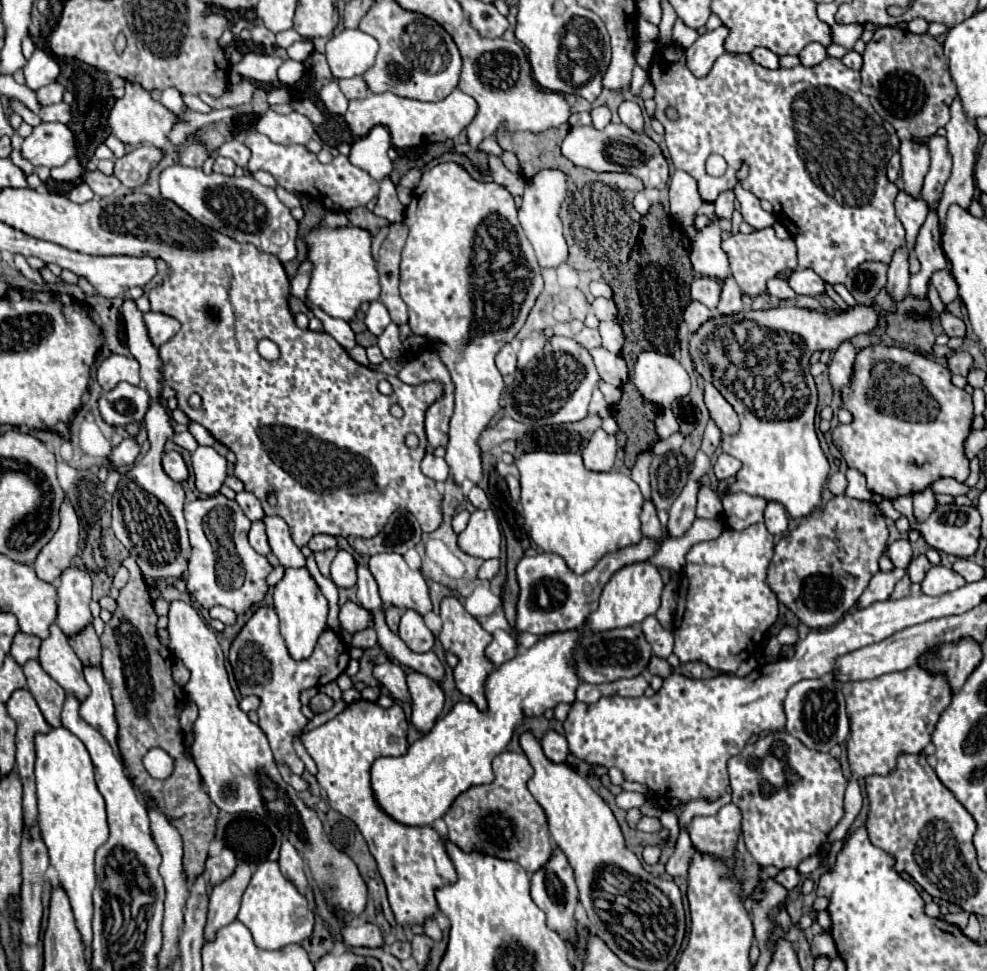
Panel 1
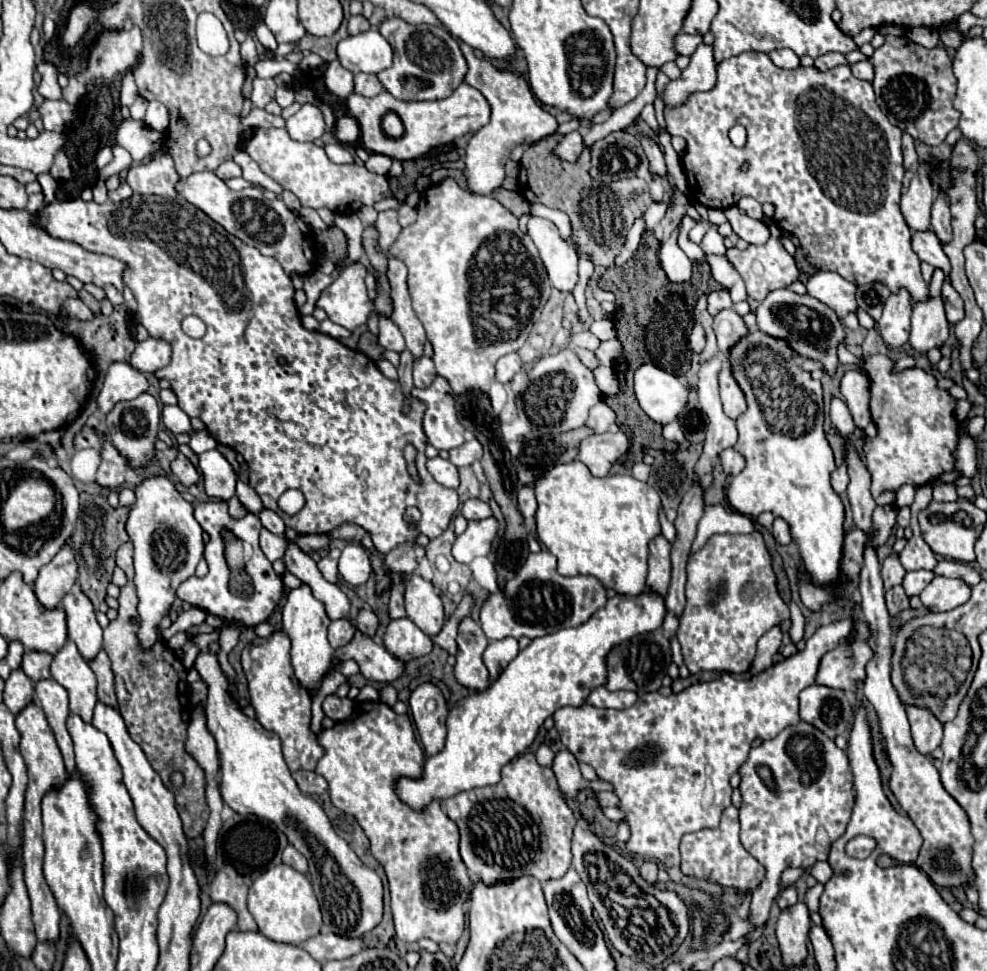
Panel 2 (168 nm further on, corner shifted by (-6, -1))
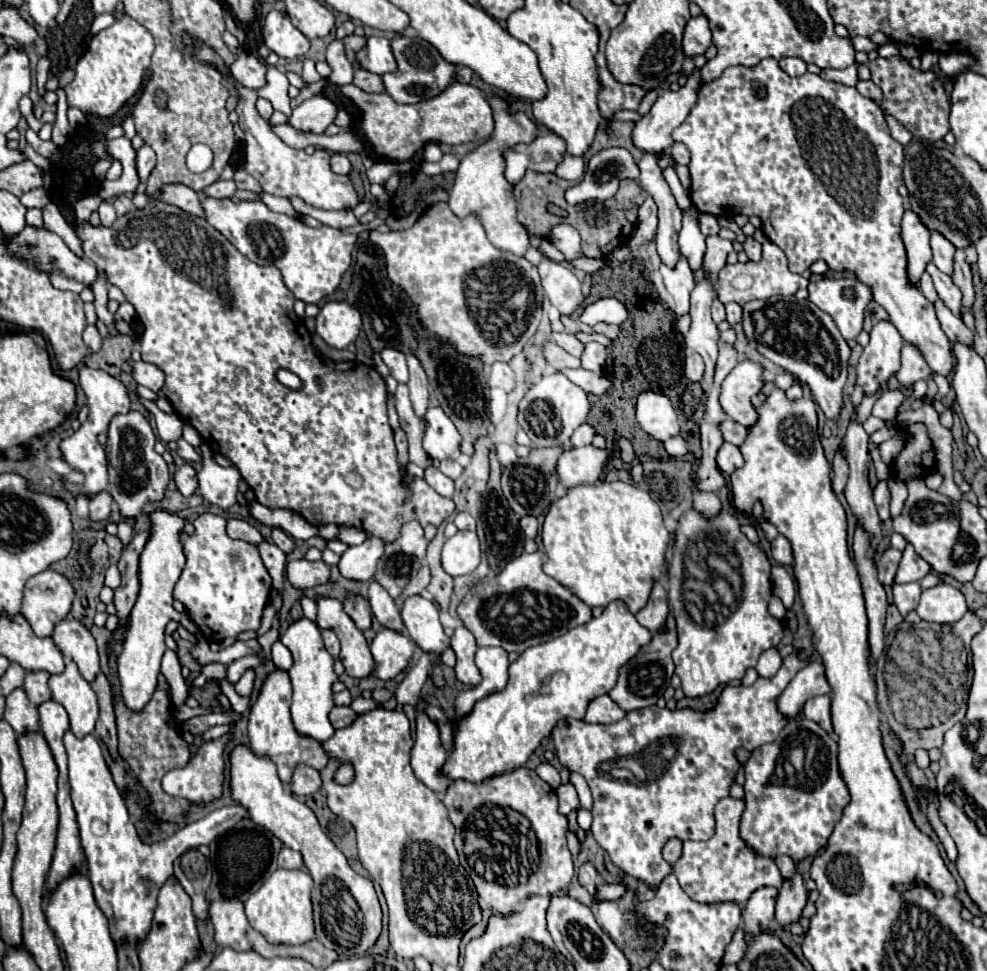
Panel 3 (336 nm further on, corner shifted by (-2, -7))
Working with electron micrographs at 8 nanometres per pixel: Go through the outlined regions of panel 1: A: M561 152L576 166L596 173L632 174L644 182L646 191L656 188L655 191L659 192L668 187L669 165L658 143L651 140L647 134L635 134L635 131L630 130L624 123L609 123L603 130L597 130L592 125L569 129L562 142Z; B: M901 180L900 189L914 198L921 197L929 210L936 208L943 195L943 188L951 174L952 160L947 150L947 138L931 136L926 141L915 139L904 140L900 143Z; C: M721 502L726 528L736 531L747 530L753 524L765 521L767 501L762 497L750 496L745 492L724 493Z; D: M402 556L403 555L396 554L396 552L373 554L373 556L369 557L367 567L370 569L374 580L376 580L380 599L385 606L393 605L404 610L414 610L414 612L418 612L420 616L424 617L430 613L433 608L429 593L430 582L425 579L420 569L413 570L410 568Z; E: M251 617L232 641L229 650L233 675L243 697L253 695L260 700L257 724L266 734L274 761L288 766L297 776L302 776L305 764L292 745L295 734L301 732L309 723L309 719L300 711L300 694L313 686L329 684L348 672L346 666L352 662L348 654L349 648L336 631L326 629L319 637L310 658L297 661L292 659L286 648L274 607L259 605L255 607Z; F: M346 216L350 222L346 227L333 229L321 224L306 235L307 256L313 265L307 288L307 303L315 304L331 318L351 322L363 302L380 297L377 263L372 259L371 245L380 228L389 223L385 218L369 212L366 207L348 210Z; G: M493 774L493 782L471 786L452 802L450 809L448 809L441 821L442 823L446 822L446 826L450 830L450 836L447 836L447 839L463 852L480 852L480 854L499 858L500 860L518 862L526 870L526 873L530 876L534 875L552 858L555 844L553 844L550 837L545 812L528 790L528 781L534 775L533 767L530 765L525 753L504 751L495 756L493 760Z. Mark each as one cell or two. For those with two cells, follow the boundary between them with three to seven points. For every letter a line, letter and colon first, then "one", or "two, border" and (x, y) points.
A: one
B: two, border (926, 141), (930, 160), (923, 179), (920, 191), (921, 196)
C: one
D: one
E: one
F: two, border (350, 225), (362, 227), (372, 237)
G: one

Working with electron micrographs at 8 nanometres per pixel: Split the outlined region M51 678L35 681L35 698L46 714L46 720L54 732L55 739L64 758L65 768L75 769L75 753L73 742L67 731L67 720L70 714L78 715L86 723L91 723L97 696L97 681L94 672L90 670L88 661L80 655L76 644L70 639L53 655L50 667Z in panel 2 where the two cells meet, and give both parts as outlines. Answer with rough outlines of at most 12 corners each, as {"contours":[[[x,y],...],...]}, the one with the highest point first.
{"contours":[[[73,641],[53,655],[51,678],[71,714],[91,723],[96,676]],[[55,679],[35,681],[35,698],[64,758],[75,769],[67,731],[69,696]]]}

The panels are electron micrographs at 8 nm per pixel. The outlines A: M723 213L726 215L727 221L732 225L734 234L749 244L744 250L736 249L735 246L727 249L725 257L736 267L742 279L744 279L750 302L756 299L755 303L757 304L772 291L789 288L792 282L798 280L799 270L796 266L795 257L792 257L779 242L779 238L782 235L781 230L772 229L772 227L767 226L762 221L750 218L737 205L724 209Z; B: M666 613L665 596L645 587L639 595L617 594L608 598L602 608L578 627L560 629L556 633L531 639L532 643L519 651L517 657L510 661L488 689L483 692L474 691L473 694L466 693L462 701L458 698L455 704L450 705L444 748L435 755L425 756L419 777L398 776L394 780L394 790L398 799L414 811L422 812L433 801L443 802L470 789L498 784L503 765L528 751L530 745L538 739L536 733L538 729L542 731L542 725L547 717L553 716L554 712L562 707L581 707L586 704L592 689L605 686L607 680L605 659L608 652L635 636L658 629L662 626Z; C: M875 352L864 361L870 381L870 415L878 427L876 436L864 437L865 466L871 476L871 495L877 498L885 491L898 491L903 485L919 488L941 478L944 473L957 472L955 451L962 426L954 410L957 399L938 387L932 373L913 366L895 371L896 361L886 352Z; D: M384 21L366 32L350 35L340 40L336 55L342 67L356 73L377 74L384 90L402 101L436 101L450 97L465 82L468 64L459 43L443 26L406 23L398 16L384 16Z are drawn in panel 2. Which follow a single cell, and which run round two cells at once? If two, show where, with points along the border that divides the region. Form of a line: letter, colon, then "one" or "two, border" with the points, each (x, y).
A: two, border (772, 229), (765, 242), (749, 244)
B: one
C: one
D: two, border (376, 26), (379, 34), (387, 42), (392, 52), (390, 66), (382, 69), (377, 74)

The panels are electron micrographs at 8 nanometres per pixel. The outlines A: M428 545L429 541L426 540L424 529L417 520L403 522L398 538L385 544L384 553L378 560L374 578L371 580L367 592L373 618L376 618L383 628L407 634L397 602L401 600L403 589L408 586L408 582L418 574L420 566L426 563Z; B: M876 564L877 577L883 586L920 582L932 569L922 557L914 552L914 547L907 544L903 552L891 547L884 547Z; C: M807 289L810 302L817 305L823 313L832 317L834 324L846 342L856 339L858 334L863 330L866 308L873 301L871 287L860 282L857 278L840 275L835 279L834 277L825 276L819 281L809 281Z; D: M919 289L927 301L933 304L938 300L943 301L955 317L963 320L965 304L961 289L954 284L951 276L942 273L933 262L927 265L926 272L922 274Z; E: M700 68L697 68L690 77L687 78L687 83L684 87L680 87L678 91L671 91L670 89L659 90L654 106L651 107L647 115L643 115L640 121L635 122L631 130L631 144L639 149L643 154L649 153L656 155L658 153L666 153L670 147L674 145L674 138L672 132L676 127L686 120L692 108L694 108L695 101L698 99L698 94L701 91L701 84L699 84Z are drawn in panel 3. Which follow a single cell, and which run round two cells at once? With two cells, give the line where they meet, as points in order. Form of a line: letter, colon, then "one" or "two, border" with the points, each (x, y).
A: two, border (372, 580), (375, 580), (396, 602)
B: two, border (903, 552), (894, 575), (894, 583)
C: one
D: two, border (926, 272), (931, 277), (933, 287), (939, 299)
E: one

